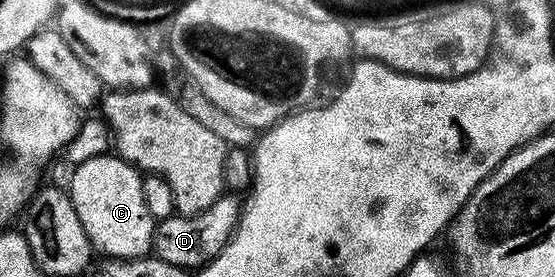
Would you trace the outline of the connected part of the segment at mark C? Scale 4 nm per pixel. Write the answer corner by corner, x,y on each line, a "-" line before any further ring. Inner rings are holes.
106,153
74,164
69,196
92,248
103,257
138,259
152,250
156,220
145,209
143,180
131,164

